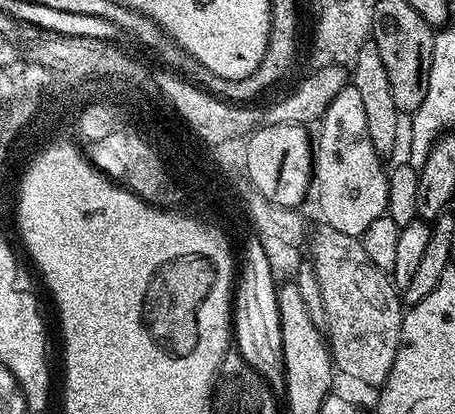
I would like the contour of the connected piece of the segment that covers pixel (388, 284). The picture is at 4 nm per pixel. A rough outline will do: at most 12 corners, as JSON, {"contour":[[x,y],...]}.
{"contour":[[359,237],[310,244],[331,360],[380,386],[401,344],[393,279]]}

